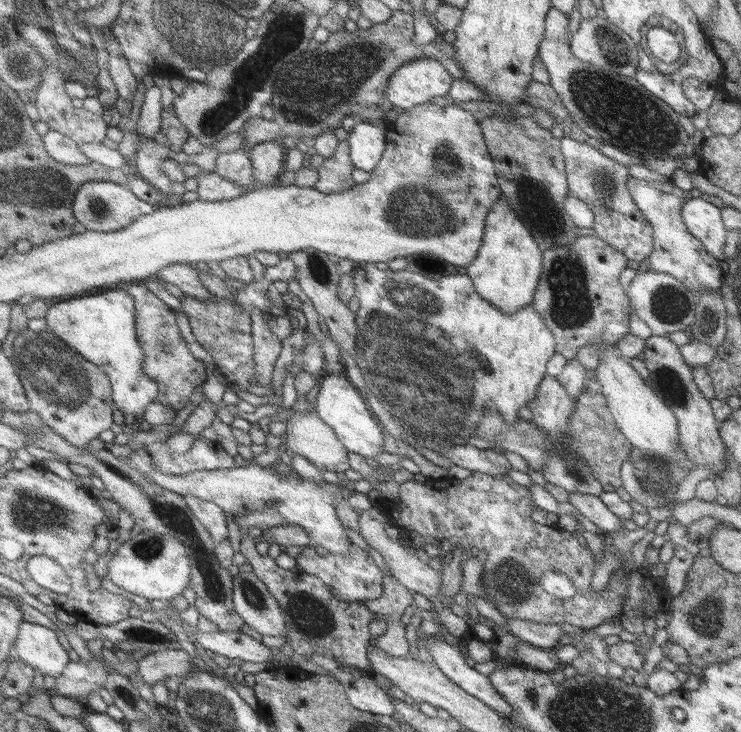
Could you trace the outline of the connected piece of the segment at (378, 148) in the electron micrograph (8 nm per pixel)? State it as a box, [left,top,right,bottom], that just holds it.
[349,122,387,172]

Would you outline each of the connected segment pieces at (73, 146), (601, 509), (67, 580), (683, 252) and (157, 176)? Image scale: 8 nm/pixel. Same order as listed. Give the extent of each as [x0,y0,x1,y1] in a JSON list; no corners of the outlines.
[[43,129,92,165],[567,492,623,534],[29,556,72,595],[627,176,723,293],[132,140,174,195]]

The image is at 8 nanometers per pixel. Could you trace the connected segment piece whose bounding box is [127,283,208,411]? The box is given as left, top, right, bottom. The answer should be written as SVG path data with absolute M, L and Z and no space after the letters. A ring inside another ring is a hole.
M131 284L132 288L128 291L135 296L137 302L137 326L139 328L140 344L144 347L146 353L146 362L144 369L148 375L160 384L161 395L157 399L159 403L172 405L175 409L182 410L190 405L192 395L196 389L202 386L208 380L208 370L204 361L198 360L188 342L182 336L182 330L178 326L176 311L162 298L158 298L154 292L148 290L144 284Z

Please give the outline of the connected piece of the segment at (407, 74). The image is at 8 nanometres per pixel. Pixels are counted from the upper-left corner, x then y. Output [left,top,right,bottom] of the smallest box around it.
[388,59,454,109]

